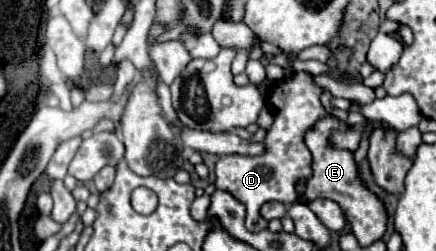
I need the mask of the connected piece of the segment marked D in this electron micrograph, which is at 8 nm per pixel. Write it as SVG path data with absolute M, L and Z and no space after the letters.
M295 71L285 79L271 83L265 91L267 105L273 109L273 125L267 129L263 139L265 151L261 155L223 155L215 165L215 187L231 193L237 201L247 207L245 227L253 233L267 229L267 221L259 215L259 209L267 201L295 203L297 201L297 183L309 179L311 169L311 151L307 149L303 137L305 133L329 113L321 105L323 87L313 83L313 75L307 71Z

